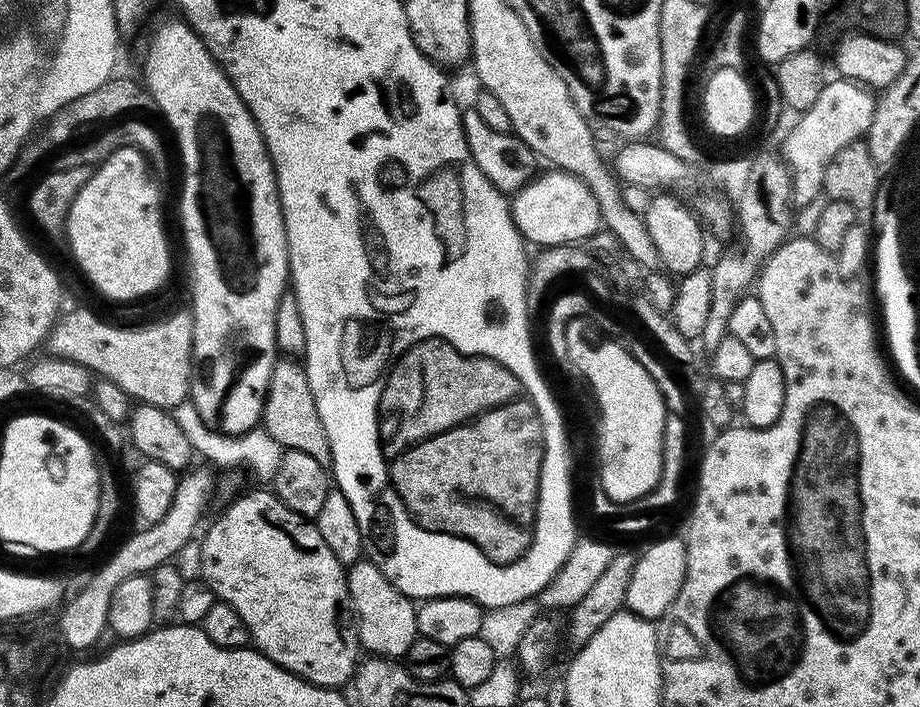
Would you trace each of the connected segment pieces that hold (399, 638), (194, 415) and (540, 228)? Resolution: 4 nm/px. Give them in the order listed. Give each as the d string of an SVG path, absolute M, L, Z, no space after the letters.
M367 558L347 565L348 598L350 607L355 613L354 623L361 649L372 656L385 658L402 658L406 650L415 642L417 605L412 597L402 594L378 566Z
M191 402L179 404L177 408L171 409L171 414L174 422L178 422L178 426L182 426L193 453L197 457L208 456L209 465L215 466L217 469L222 468L220 470L249 468L258 479L264 480L264 482L270 482L274 478L274 474L278 474L278 462L282 462L285 449L281 448L278 442L274 442L274 438L270 438L270 434L263 426L251 428L249 432L243 432L240 436L221 435L216 430L211 432L208 429L211 428L209 421L201 418Z
M560 169L547 171L535 175L511 199L512 220L520 235L538 248L584 242L597 235L603 225L600 208L585 182Z

